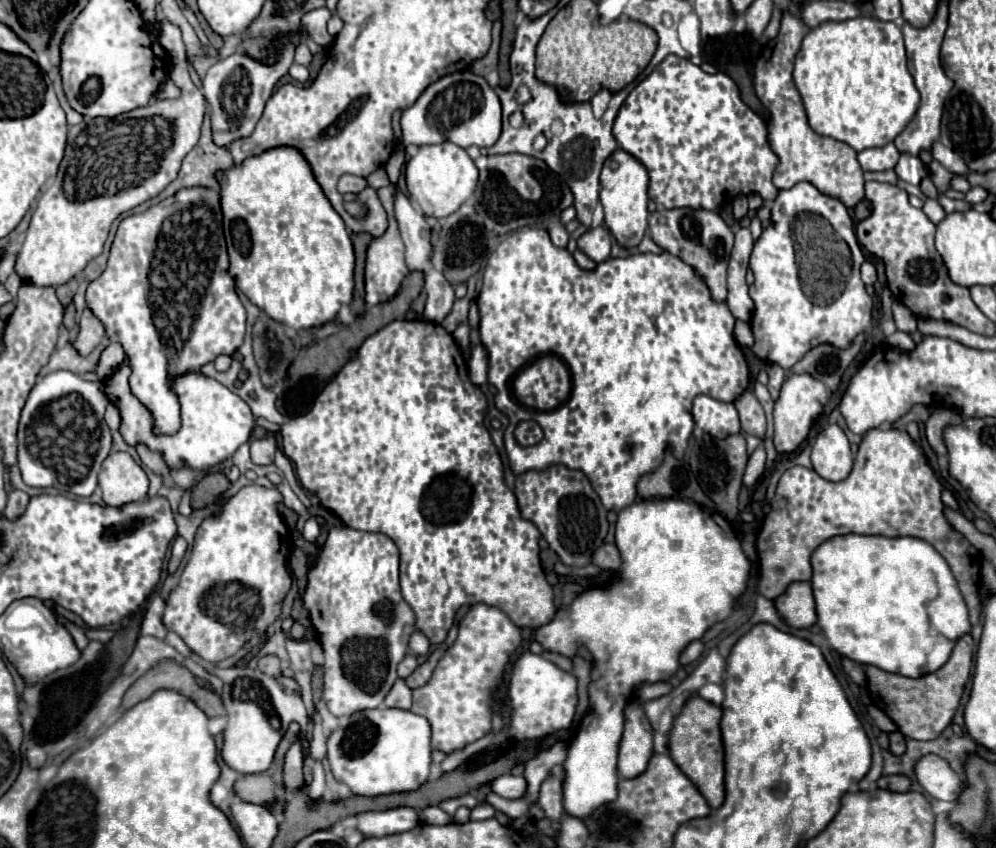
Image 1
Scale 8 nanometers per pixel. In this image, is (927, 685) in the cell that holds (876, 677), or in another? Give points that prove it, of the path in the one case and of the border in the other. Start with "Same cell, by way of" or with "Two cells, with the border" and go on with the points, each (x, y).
Same cell, by way of (902, 685)

